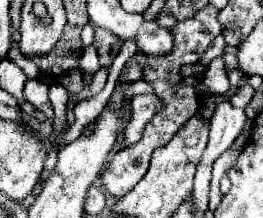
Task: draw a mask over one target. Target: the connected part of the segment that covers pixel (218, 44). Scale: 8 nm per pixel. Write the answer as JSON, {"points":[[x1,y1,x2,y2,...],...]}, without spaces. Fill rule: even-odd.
{"points":[[218,35,211,44,211,47,202,55,200,63,207,66,215,57,224,53,225,46,226,42,223,35]]}

